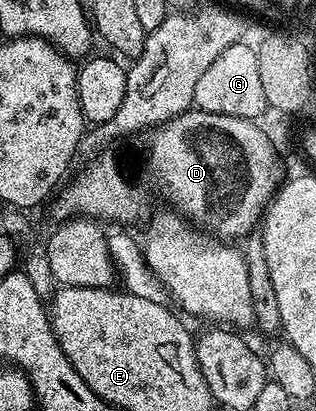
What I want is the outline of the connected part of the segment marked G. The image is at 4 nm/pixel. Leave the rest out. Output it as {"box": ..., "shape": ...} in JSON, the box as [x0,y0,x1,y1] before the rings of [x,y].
{"box":[193,41,269,120],"shape":[[[240,41],[229,45],[221,57],[217,57],[205,73],[201,73],[201,78],[197,80],[197,89],[193,89],[195,98],[194,106],[205,113],[221,113],[225,117],[241,117],[242,119],[262,120],[262,115],[269,111],[265,88],[261,85],[261,73],[257,70],[256,48],[247,44],[247,41]]]}

